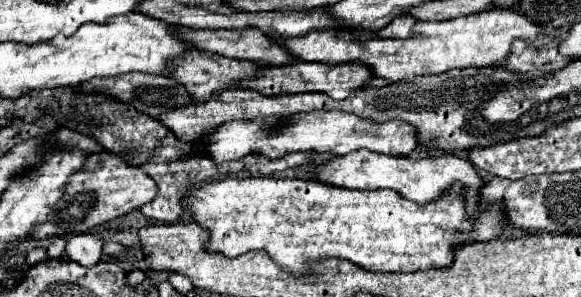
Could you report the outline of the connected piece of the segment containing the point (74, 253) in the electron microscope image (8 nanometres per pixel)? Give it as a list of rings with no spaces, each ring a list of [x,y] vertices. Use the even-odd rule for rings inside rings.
[[[75,234],[67,240],[65,252],[73,262],[79,262],[81,266],[95,266],[97,260],[101,260],[101,248],[103,240],[97,234]]]

